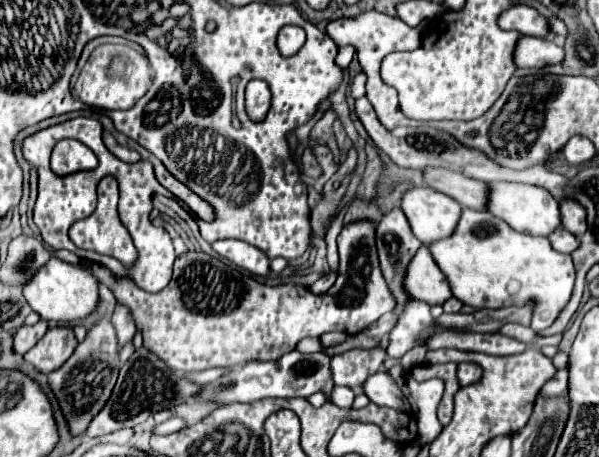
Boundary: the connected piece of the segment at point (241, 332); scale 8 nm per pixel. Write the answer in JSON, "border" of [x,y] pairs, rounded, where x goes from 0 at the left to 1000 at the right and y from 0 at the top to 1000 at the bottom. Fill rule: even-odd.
{"border":[[[591,486],[574,495],[564,516],[568,547],[568,600],[558,626],[544,643],[521,643],[514,626],[504,621],[467,621],[447,626],[434,621],[424,608],[404,600],[397,586],[377,582],[371,569],[354,565],[341,551],[311,551],[301,556],[290,573],[290,604],[284,621],[260,643],[237,639],[217,608],[197,608],[184,600],[174,582],[157,582],[154,600],[180,626],[200,665],[210,665],[220,678],[220,691],[237,718],[240,757],[250,757],[267,788],[284,805],[304,814],[334,814],[354,801],[401,801],[417,788],[464,788],[471,775],[494,761],[494,753],[511,735],[538,735],[541,726],[578,726],[598,731],[628,705],[638,687],[661,674],[661,648],[651,639],[634,582],[624,538],[624,490],[621,486]]]}

